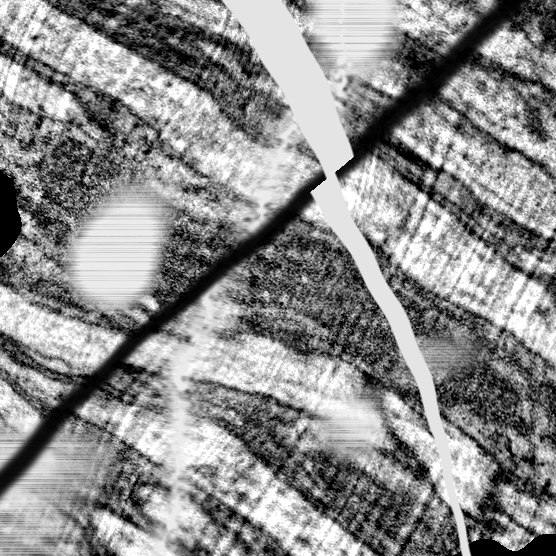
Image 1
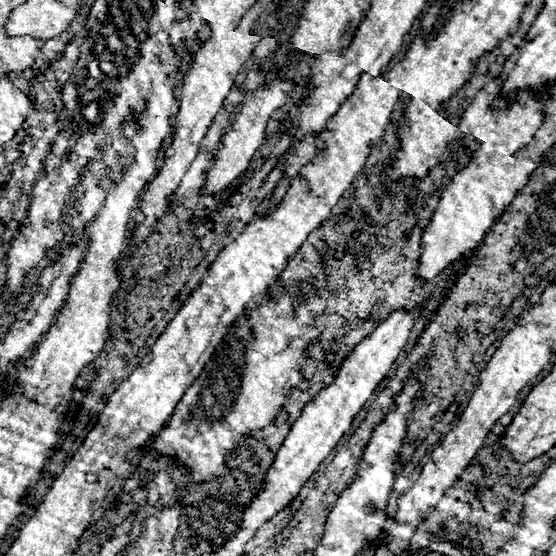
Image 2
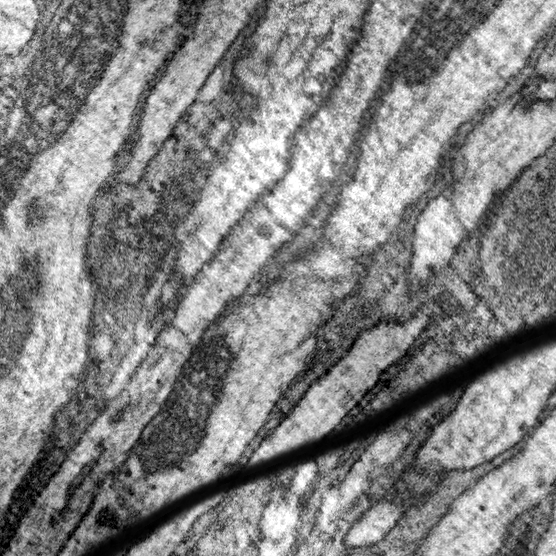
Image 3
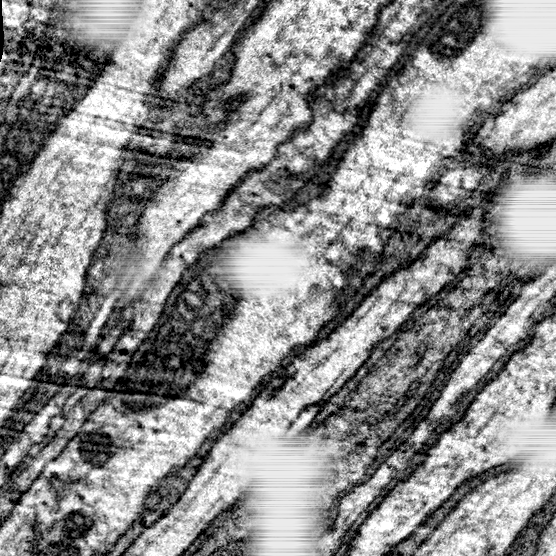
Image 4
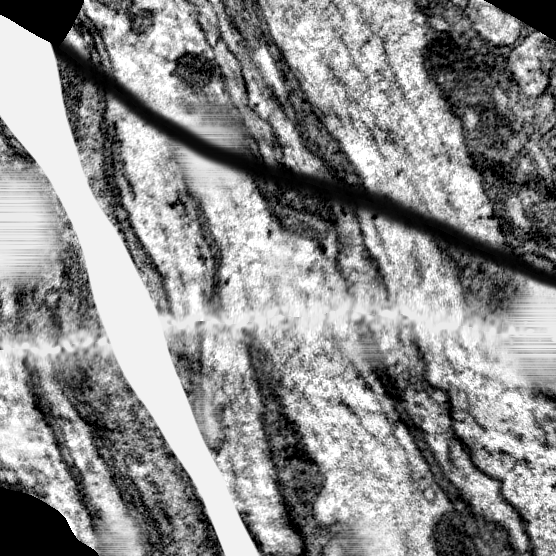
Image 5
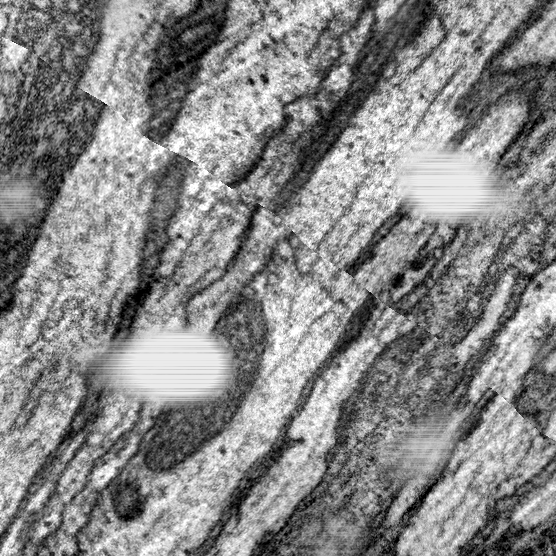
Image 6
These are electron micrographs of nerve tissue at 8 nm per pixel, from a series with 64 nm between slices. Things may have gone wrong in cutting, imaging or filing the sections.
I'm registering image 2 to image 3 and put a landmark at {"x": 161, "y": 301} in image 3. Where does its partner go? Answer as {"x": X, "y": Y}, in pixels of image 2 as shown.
{"x": 202, "y": 271}

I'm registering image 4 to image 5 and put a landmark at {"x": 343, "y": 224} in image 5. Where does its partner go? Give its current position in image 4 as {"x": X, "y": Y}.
{"x": 208, "y": 235}

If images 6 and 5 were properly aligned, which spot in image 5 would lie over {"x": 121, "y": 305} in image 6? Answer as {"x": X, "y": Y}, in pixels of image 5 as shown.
{"x": 361, "y": 171}

